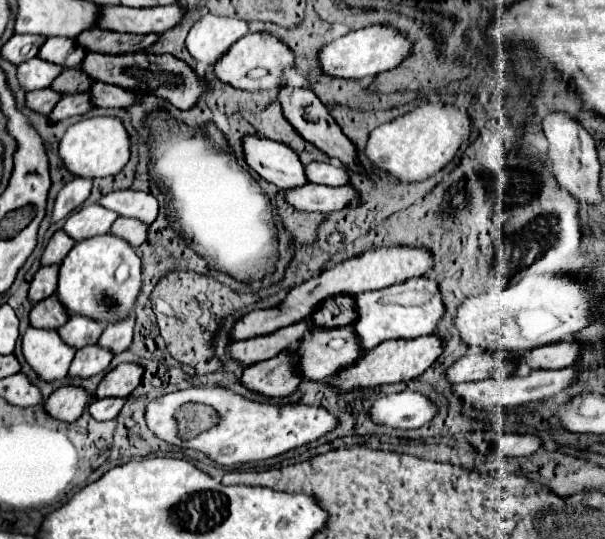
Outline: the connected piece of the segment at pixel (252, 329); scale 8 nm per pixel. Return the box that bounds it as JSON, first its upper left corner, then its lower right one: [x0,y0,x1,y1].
[229,248,435,342]

